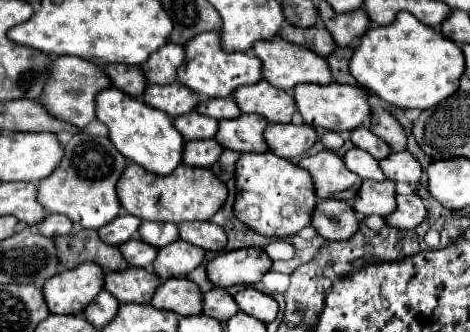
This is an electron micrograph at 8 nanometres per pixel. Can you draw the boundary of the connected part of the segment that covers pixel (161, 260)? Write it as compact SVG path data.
M177 240L165 248L159 248L159 254L153 262L155 274L161 280L173 276L185 276L195 270L205 258L205 250L197 248L195 244L185 244L185 240Z

